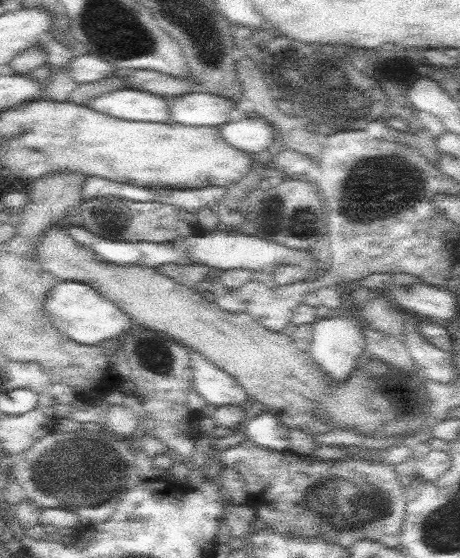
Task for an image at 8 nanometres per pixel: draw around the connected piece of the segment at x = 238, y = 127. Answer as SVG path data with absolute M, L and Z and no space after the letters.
M248 116L238 122L228 121L220 127L222 138L233 148L250 156L271 150L278 141L276 128L260 116Z

